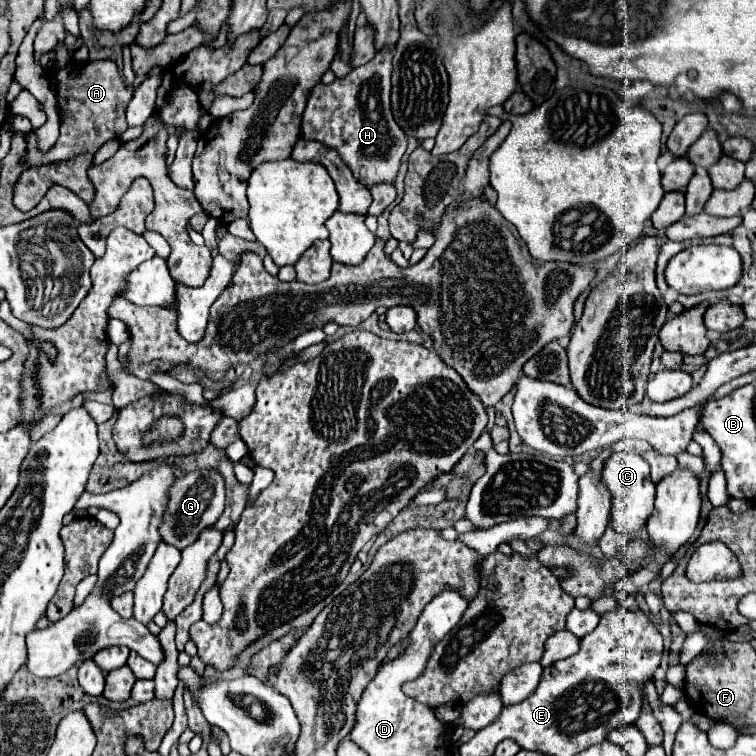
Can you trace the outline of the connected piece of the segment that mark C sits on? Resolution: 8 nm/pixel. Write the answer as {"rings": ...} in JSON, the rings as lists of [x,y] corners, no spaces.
{"rings":[[[613,452],[601,470],[601,482],[609,488],[613,494],[613,528],[615,532],[623,536],[633,536],[639,528],[645,526],[647,518],[653,512],[653,498],[655,498],[655,486],[649,478],[649,464],[643,456],[639,454],[629,454],[629,452]]]}

